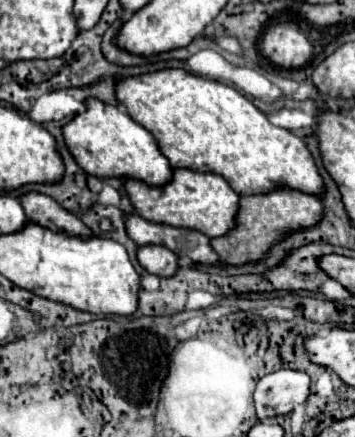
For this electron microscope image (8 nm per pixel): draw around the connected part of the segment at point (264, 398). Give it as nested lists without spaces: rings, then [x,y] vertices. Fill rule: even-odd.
[[[277,370],[267,376],[263,376],[255,388],[255,410],[257,418],[273,418],[293,412],[295,406],[305,404],[311,392],[311,378],[305,372],[299,370]]]

